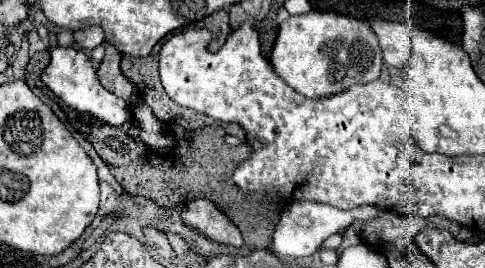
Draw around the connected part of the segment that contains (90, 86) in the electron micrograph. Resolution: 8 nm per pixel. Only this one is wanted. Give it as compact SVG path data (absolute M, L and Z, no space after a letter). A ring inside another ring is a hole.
M54 48L50 50L50 63L46 66L46 70L42 72L42 82L70 108L78 110L78 112L88 112L98 116L100 120L112 124L112 126L122 126L126 120L130 120L132 110L130 106L114 96L112 92L104 90L94 74L94 68L86 56L86 52L76 50L76 48Z

